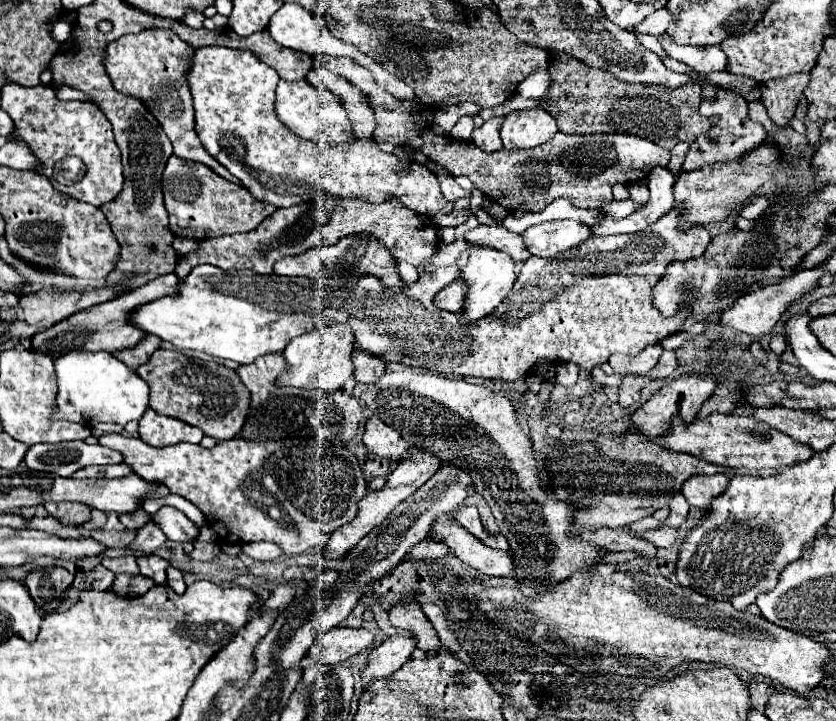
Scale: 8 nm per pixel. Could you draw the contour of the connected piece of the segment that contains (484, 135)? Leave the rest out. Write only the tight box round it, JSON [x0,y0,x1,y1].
[471,117,503,153]

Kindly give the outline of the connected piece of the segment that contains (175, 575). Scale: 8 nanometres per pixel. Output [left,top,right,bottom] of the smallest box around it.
[167,567,185,593]

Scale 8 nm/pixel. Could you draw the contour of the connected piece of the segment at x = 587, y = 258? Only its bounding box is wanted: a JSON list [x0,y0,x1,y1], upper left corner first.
[131,209,709,381]

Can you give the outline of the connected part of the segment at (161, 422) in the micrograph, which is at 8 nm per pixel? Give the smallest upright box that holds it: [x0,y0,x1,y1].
[139,409,203,447]

